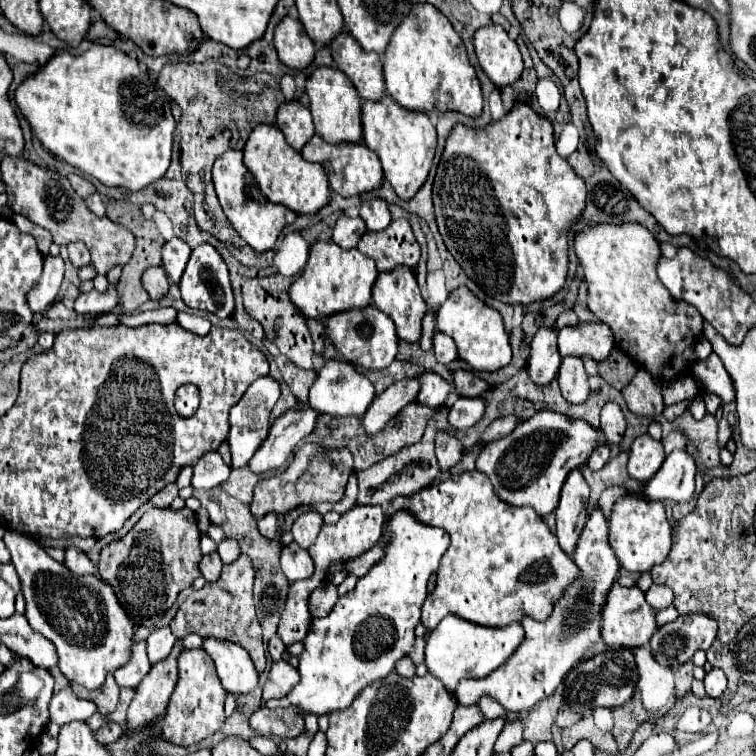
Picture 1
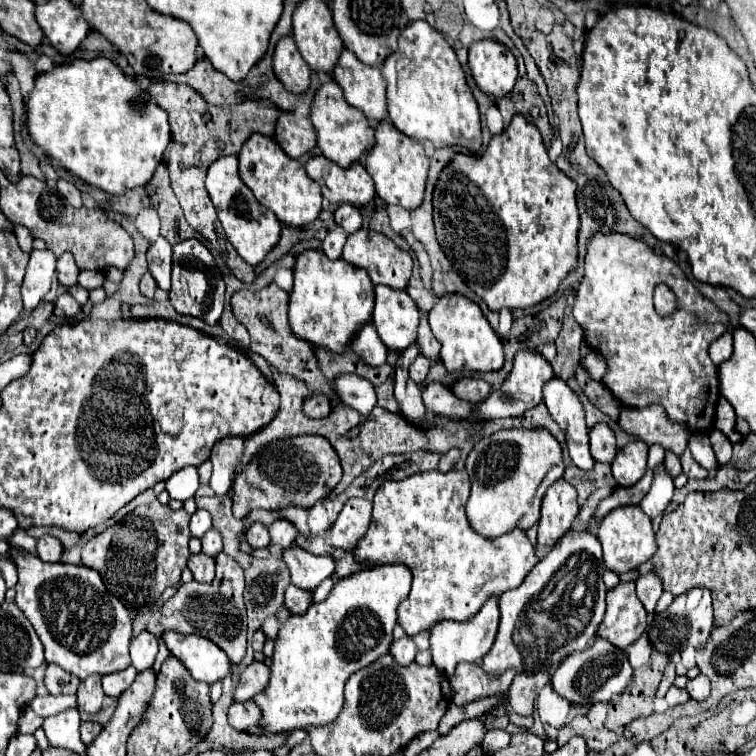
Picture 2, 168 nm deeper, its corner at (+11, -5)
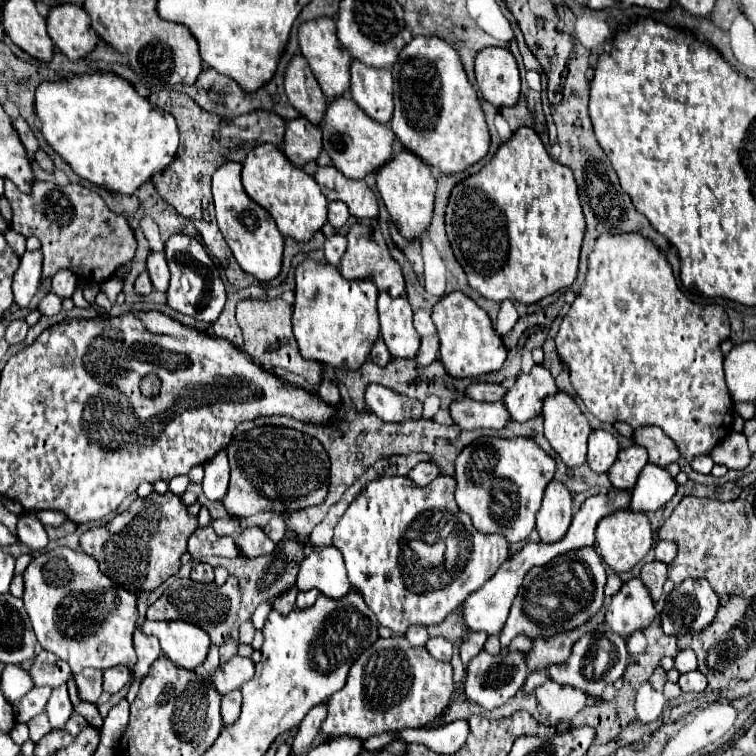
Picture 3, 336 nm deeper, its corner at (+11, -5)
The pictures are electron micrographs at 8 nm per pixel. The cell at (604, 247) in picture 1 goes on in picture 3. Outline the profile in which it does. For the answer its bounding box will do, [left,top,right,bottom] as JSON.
[556,233,734,461]

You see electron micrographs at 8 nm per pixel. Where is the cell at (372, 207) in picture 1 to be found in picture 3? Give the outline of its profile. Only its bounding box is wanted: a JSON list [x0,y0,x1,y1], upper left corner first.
[328,201,350,229]

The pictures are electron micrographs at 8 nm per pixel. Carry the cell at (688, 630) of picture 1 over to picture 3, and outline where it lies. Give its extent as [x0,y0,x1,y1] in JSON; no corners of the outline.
[660,579,720,635]

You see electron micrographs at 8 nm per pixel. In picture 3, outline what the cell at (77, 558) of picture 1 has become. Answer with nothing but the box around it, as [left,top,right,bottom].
[18,513,48,553]

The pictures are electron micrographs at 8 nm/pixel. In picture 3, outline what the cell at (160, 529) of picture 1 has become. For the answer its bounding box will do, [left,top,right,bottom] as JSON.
[80,491,196,593]

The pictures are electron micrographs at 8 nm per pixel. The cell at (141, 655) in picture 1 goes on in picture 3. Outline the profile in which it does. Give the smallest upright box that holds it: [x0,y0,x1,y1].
[104,667,130,693]

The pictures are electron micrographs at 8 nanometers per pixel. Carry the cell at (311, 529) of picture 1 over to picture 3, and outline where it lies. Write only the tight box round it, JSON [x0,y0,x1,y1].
[264,519,286,543]

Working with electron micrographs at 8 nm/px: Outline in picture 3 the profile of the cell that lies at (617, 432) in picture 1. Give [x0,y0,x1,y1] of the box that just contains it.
[588,431,618,473]

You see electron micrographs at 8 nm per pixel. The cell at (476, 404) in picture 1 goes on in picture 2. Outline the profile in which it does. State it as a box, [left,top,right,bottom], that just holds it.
[478,351,554,419]

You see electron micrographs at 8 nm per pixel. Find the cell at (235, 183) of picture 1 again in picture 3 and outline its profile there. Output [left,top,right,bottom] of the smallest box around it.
[212,161,284,281]

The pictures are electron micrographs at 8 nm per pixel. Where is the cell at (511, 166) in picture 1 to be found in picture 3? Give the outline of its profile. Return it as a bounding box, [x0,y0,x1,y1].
[446,127,586,305]

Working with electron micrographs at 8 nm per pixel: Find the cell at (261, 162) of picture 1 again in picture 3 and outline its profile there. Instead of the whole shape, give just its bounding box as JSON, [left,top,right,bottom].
[242,143,328,241]

